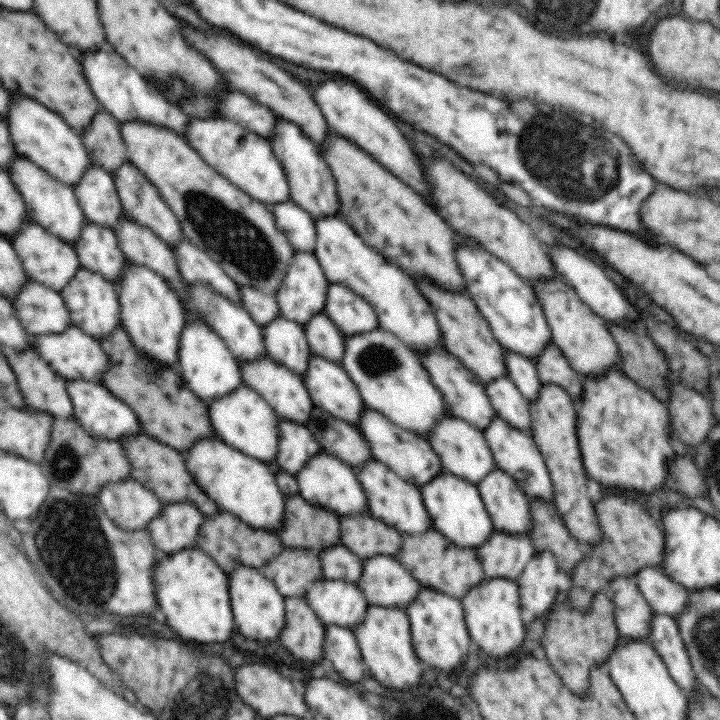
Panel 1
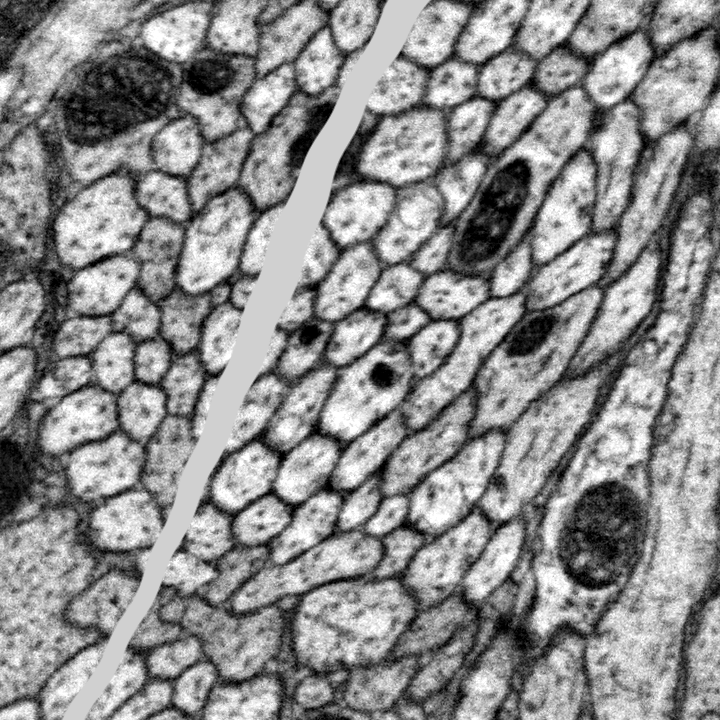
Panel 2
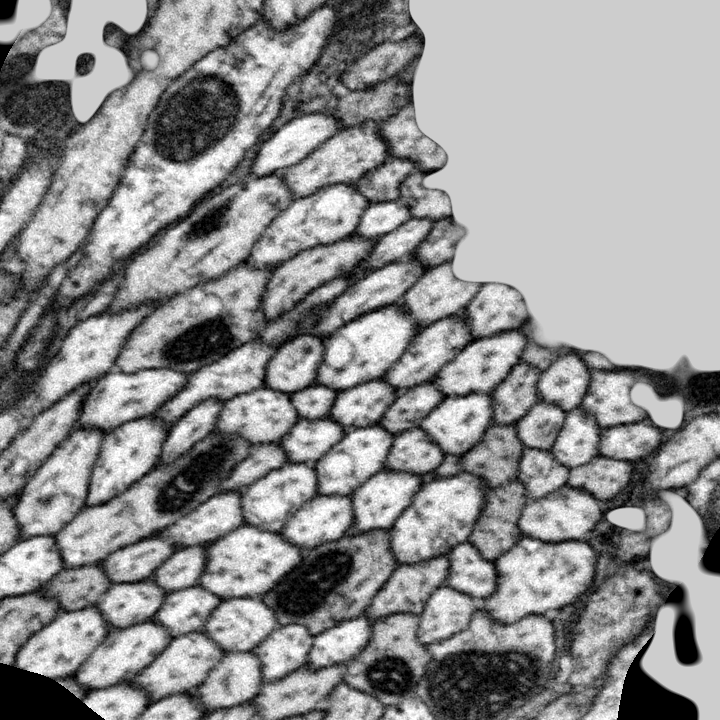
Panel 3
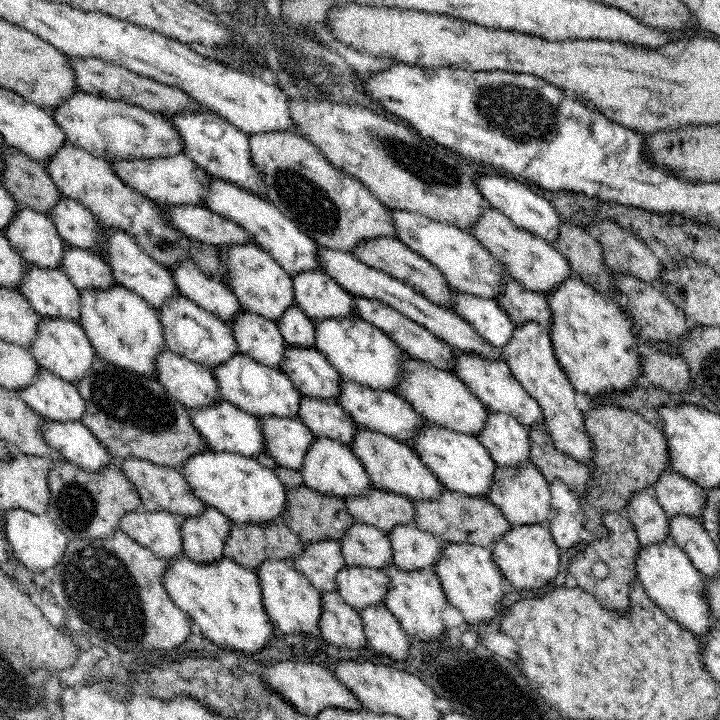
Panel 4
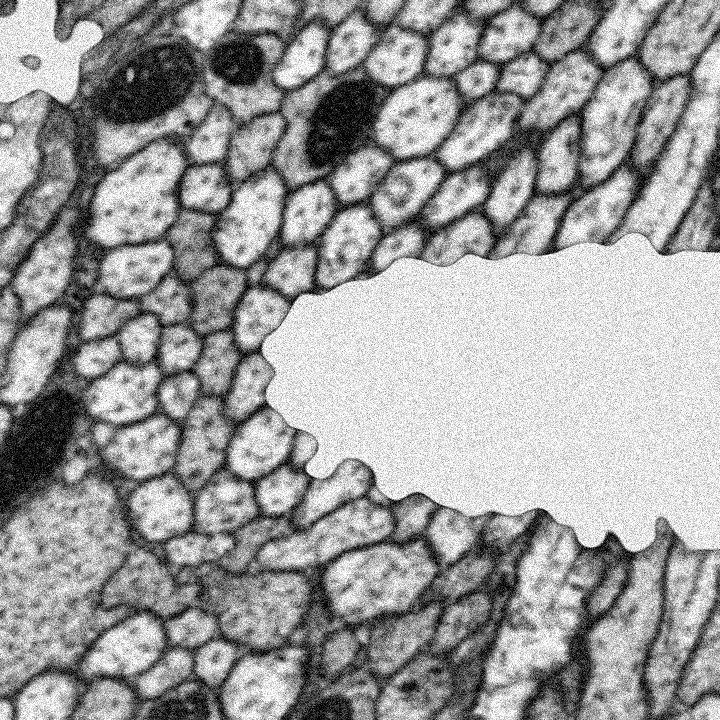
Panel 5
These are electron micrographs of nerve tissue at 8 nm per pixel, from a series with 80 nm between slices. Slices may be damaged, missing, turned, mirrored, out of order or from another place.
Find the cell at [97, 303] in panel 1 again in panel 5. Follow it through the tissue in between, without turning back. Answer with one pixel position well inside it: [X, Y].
[400, 57]

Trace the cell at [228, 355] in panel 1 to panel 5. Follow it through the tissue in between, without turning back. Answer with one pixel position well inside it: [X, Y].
[354, 181]

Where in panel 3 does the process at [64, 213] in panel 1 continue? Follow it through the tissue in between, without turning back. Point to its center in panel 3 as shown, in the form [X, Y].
[122, 654]

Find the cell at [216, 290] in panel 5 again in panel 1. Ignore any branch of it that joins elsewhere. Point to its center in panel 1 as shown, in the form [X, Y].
[305, 525]

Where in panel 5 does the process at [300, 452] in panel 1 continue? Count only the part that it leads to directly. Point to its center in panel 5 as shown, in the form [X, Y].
[293, 273]

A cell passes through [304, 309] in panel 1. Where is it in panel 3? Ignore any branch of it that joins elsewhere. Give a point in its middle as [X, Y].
[264, 415]

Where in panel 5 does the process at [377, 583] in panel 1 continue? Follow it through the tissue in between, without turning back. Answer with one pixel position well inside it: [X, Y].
[178, 393]

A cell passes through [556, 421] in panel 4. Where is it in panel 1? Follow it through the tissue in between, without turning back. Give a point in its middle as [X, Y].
[552, 422]

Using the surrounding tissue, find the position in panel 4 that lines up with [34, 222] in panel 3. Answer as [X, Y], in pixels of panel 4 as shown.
[358, 5]

